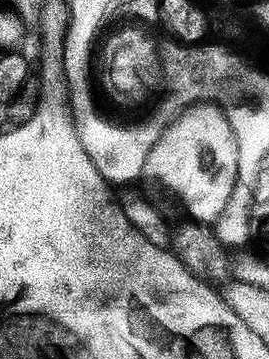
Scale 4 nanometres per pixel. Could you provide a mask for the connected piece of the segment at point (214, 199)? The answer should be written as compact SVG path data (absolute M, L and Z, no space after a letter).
M201 102L185 108L180 115L171 121L172 124L163 129L160 139L148 149L148 161L144 167L147 179L157 180L172 196L180 199L182 207L188 211L187 219L207 226L223 221L225 212L230 206L230 198L240 181L241 170L238 166L238 138L228 120L227 111L212 102Z

